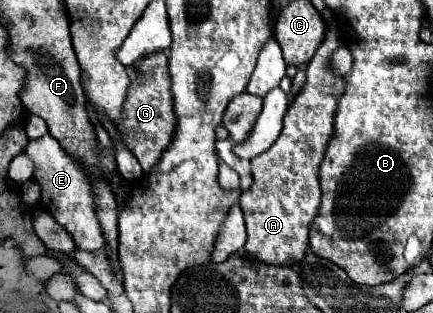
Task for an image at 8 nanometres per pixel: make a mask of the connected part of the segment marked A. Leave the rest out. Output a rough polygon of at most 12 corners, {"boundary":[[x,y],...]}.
{"boundary":[[327,28],[279,138],[251,160],[245,252],[293,266],[321,206],[345,78]]}

